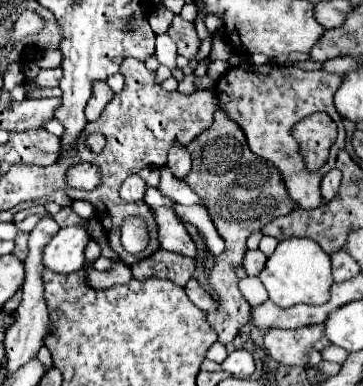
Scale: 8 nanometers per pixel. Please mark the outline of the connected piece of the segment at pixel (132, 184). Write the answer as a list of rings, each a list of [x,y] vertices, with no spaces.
[[[138,175],[129,176],[120,188],[120,197],[129,197],[129,202],[135,202],[144,198],[147,184]]]

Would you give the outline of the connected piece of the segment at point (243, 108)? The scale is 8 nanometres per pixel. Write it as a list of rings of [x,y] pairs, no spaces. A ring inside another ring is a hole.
[[[241,63],[237,67],[227,69],[227,73],[215,83],[219,107],[223,111],[227,111],[227,115],[243,127],[251,151],[263,159],[269,159],[271,163],[275,163],[279,167],[279,171],[283,173],[283,179],[287,183],[289,195],[303,209],[313,209],[313,207],[321,205],[323,199],[321,199],[319,183],[321,183],[323,175],[335,167],[337,153],[345,145],[343,121],[333,105],[333,95],[339,85],[341,85],[341,75],[325,73],[325,71],[301,71],[297,67],[277,65],[277,63],[267,63],[267,65]],[[315,111],[325,111],[337,123],[339,135],[331,147],[329,161],[315,173],[309,173],[297,151],[297,143],[291,137],[291,127],[299,119],[303,119],[305,115],[311,115]]]

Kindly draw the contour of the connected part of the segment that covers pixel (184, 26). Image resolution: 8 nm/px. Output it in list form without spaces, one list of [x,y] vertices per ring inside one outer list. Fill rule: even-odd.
[[[175,15],[167,33],[175,41],[179,55],[183,55],[187,59],[195,59],[195,55],[199,53],[199,45],[201,45],[195,23],[189,23],[189,21],[181,19],[181,15]]]

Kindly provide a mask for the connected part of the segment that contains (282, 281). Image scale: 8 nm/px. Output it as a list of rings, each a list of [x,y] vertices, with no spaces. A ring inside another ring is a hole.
[[[289,237],[277,245],[263,271],[259,273],[261,283],[265,285],[269,299],[277,307],[291,307],[297,303],[319,305],[329,299],[329,287],[333,285],[331,277],[331,259],[329,255],[317,245],[317,241],[309,237]]]

